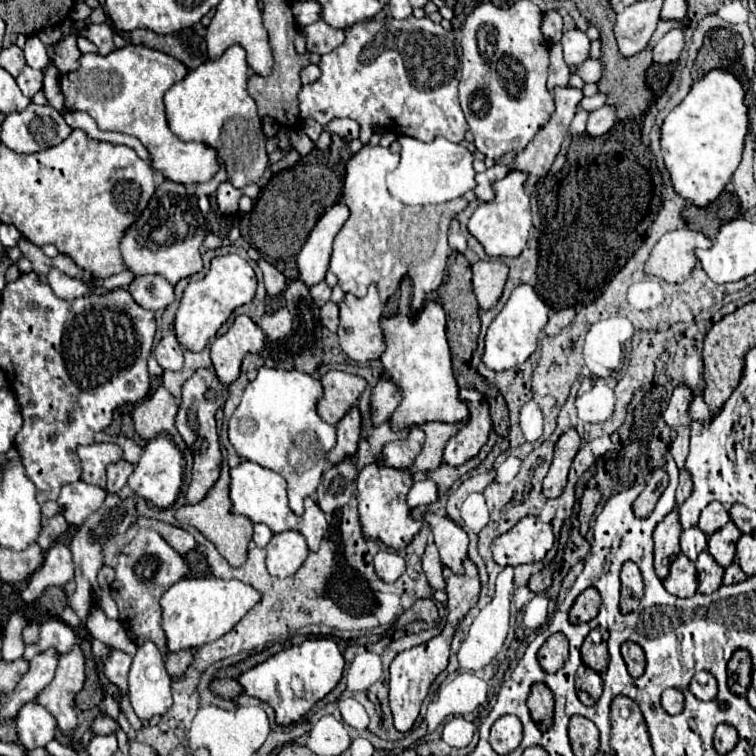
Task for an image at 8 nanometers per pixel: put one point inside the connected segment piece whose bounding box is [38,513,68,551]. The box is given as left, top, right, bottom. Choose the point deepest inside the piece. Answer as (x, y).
(53, 528)

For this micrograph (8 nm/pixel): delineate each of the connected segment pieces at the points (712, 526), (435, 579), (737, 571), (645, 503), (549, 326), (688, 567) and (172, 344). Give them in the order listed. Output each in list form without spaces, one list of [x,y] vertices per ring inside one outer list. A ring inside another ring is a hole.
[[[712,501],[712,503],[702,511],[698,527],[700,527],[706,535],[712,535],[714,531],[722,529],[728,521],[730,521],[730,513],[724,509],[724,505],[722,505],[720,501]]]
[[[428,543],[426,553],[424,553],[424,557],[422,557],[422,569],[424,569],[426,579],[428,579],[428,583],[430,583],[430,587],[432,587],[434,591],[446,587],[446,581],[444,581],[444,577],[442,577],[442,567],[444,567],[444,565],[442,565],[442,559],[438,557],[436,545],[434,545],[434,543]]]
[[[734,561],[730,567],[726,567],[726,573],[724,573],[724,585],[734,585],[734,583],[740,583],[746,579],[746,573],[740,569],[740,565]]]
[[[656,469],[652,473],[646,489],[634,501],[634,513],[636,513],[636,517],[646,517],[646,515],[652,513],[656,501],[660,499],[660,495],[664,491],[664,477],[666,477],[666,471],[664,469]]]
[[[571,307],[560,309],[559,311],[550,310],[548,323],[546,323],[546,335],[558,335],[562,327],[566,327],[574,319],[574,309]]]
[[[676,555],[676,559],[670,563],[670,573],[664,579],[664,587],[668,593],[676,597],[692,597],[698,587],[698,577],[694,563],[684,555]]]
[[[172,331],[162,337],[154,355],[162,369],[182,371],[182,367],[184,367],[184,349],[182,349],[182,345],[178,345],[178,339],[174,337]]]

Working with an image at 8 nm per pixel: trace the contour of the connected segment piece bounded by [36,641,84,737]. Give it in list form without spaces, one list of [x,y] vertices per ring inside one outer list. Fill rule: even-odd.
[[[78,641],[70,653],[60,655],[56,677],[36,697],[40,705],[46,705],[46,709],[54,713],[56,729],[64,737],[72,737],[78,725],[78,717],[74,711],[74,697],[76,693],[80,693],[82,685],[84,685],[84,657]]]

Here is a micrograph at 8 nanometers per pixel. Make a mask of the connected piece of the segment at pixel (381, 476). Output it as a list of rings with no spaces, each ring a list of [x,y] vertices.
[[[374,461],[358,473],[356,487],[358,487],[358,513],[364,537],[380,539],[384,545],[392,549],[404,549],[412,541],[412,537],[422,529],[422,523],[412,517],[410,507],[406,505],[406,495],[412,487],[410,473]]]

